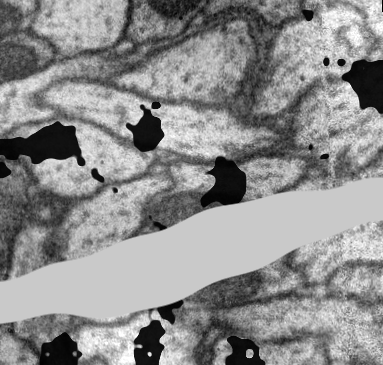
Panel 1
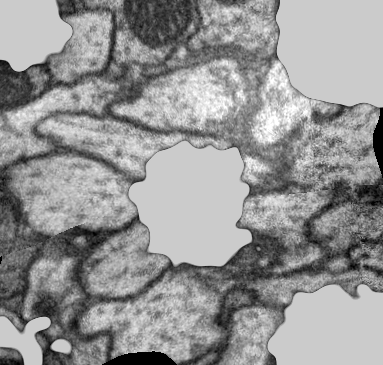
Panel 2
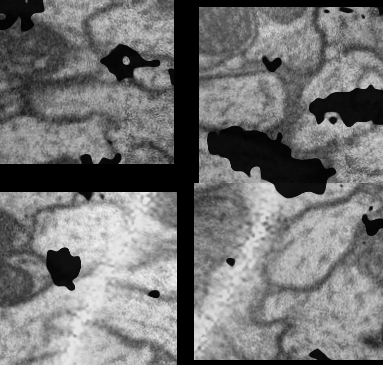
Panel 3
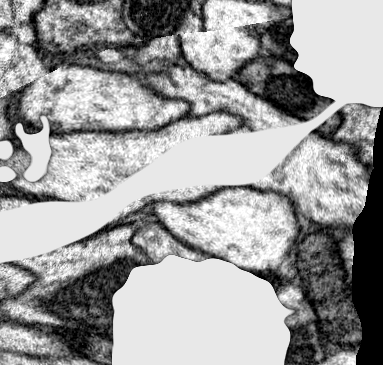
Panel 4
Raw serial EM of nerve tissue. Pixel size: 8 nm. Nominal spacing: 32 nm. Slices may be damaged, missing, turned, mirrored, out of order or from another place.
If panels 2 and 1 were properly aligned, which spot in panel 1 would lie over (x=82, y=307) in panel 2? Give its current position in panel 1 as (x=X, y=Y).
(x=74, y=326)

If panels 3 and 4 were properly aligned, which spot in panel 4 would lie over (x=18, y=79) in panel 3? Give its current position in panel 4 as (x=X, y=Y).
(x=104, y=330)

